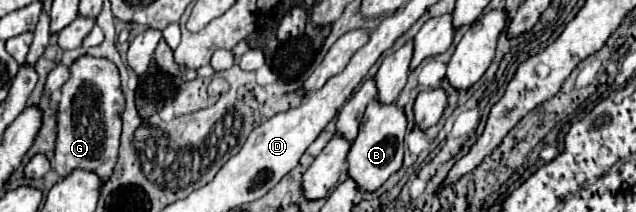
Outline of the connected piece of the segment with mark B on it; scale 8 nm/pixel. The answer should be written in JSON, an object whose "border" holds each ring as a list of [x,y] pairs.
{"border":[[[370,101],[368,109],[362,117],[358,137],[354,139],[348,151],[348,177],[356,183],[356,187],[364,193],[374,193],[380,189],[386,179],[402,167],[404,155],[404,133],[406,133],[406,115],[402,109],[392,105],[380,105],[378,101]]]}

